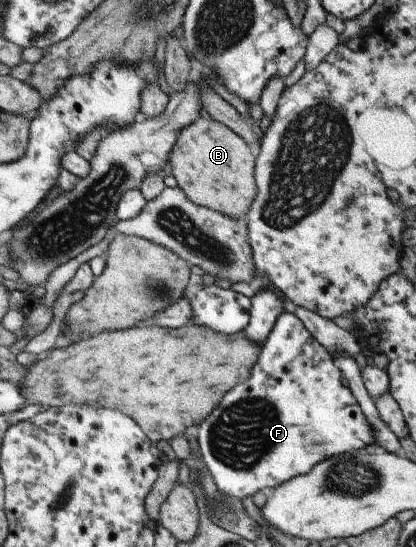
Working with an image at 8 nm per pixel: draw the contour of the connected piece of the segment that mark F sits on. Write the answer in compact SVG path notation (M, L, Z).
M283 310L261 346L249 377L231 388L219 405L199 425L198 450L217 492L229 499L252 497L267 487L277 487L309 473L319 462L374 444L374 431L351 393L343 386L342 373L329 350L322 346L295 316Z

